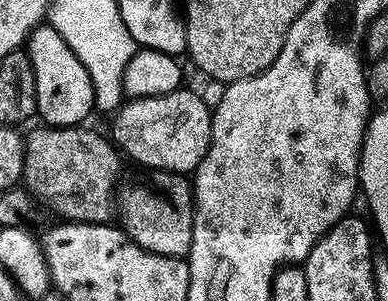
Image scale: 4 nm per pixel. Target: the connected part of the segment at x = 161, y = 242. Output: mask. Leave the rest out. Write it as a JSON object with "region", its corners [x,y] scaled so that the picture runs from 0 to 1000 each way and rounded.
{"region":[[[412,561],[394,565],[384,581],[379,615],[335,615],[312,631],[309,757],[384,841],[477,857],[495,821],[500,764],[500,621],[492,591]]]}

